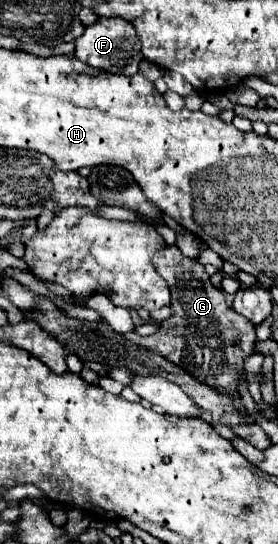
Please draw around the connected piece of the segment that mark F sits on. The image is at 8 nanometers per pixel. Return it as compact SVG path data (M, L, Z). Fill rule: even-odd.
M99 17L95 25L85 27L85 33L75 41L75 57L81 59L83 63L105 69L105 71L115 71L123 75L135 75L139 71L139 63L143 61L141 55L141 41L129 21L123 21L119 17Z

